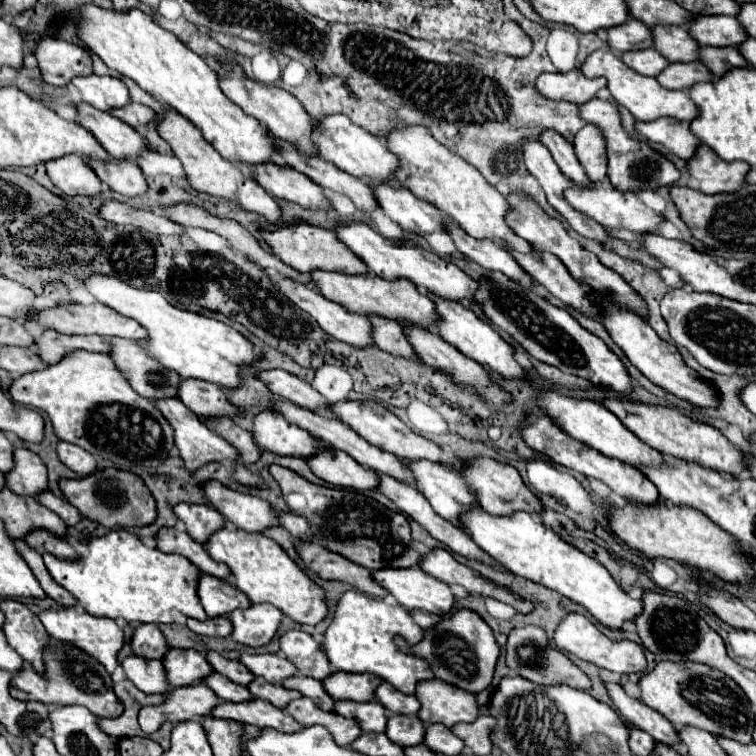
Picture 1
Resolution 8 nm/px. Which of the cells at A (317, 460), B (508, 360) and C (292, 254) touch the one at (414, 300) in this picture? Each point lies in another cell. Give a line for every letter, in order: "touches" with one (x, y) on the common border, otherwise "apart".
A: apart
B: touches (434, 306)
C: touches (338, 271)

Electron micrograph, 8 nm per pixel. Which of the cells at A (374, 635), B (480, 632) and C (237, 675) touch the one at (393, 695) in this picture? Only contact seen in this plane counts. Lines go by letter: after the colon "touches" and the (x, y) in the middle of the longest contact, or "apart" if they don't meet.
A: touches (397, 689)
B: apart
C: apart

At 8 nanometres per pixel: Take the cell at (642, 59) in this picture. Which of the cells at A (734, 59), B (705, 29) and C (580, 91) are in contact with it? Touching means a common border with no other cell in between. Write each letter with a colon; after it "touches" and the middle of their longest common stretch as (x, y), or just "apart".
A: apart
B: apart
C: apart

